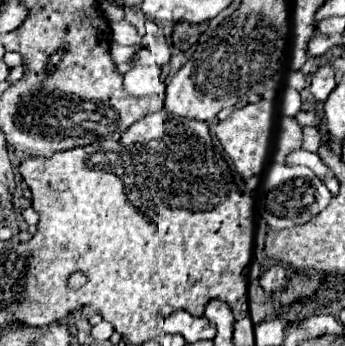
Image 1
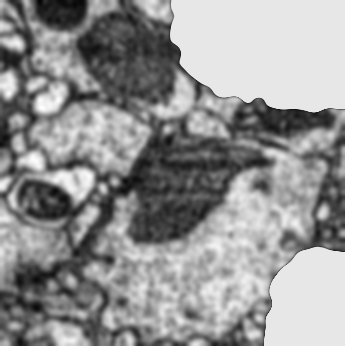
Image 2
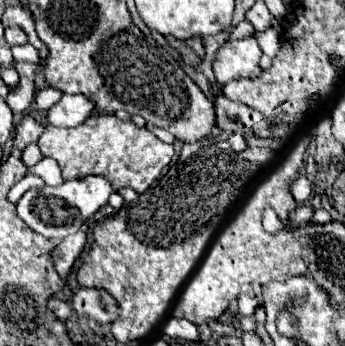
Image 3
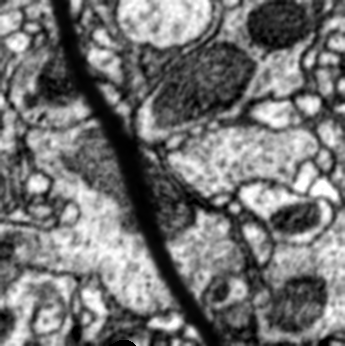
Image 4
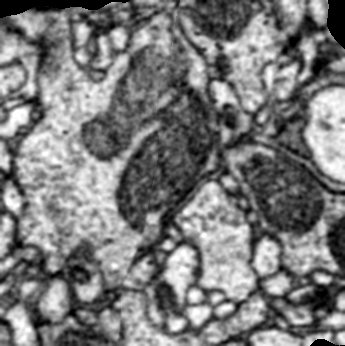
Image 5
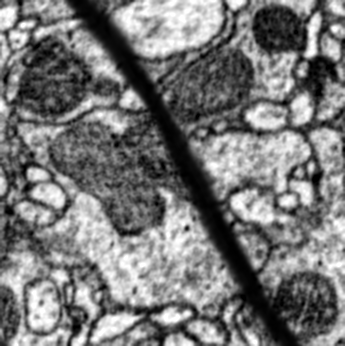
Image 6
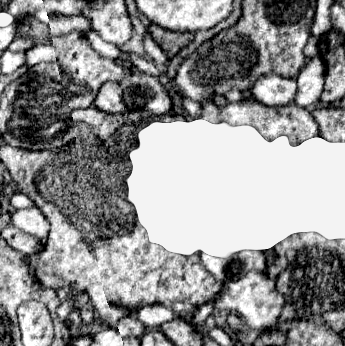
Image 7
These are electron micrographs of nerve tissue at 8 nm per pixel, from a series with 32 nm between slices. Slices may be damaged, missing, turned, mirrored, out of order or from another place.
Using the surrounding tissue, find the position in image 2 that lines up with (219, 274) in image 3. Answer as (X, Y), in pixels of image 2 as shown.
(235, 290)

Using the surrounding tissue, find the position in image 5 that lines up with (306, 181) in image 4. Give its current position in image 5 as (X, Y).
(202, 300)

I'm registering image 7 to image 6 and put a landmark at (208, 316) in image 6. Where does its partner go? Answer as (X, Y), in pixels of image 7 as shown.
(182, 319)

